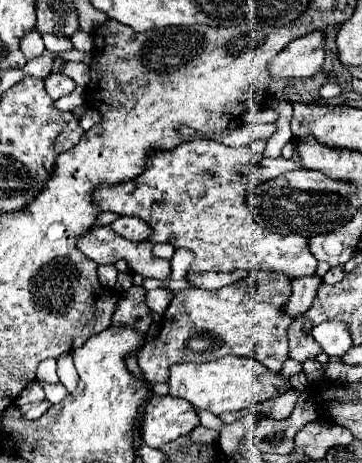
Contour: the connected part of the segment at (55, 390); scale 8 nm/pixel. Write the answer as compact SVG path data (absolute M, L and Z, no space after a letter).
M37 381L41 387L43 387L43 391L45 391L45 397L51 401L51 403L59 403L59 401L63 401L65 399L65 395L67 395L67 389L63 387L63 385L53 385L53 383L47 383L47 381Z

